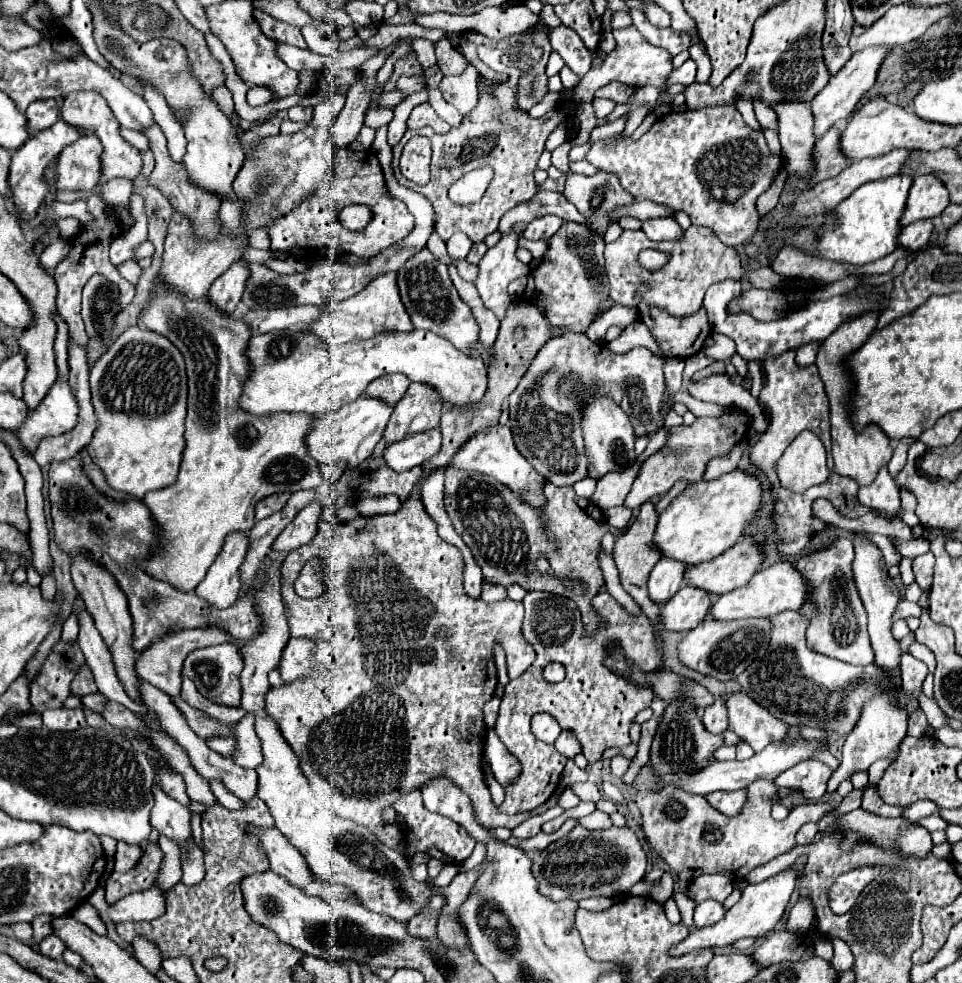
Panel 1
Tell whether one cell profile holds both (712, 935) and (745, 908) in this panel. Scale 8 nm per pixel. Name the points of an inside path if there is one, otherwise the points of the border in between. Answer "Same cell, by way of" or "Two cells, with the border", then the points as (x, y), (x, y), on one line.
Same cell, by way of (730, 925)

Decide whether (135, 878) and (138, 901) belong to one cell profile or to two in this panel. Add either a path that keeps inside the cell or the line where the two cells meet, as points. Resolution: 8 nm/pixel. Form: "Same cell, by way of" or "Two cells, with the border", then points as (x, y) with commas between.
Two cells, with the border (104, 887), (106, 901), (109, 904), (115, 904), (115, 902), (124, 898), (127, 894), (142, 892), (159, 886)

